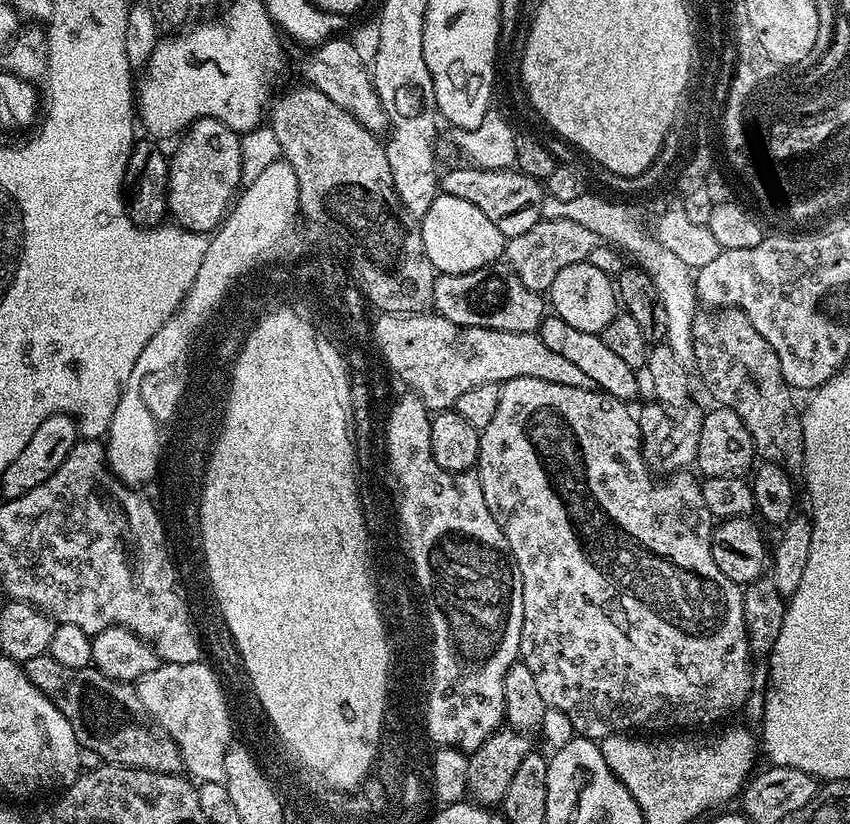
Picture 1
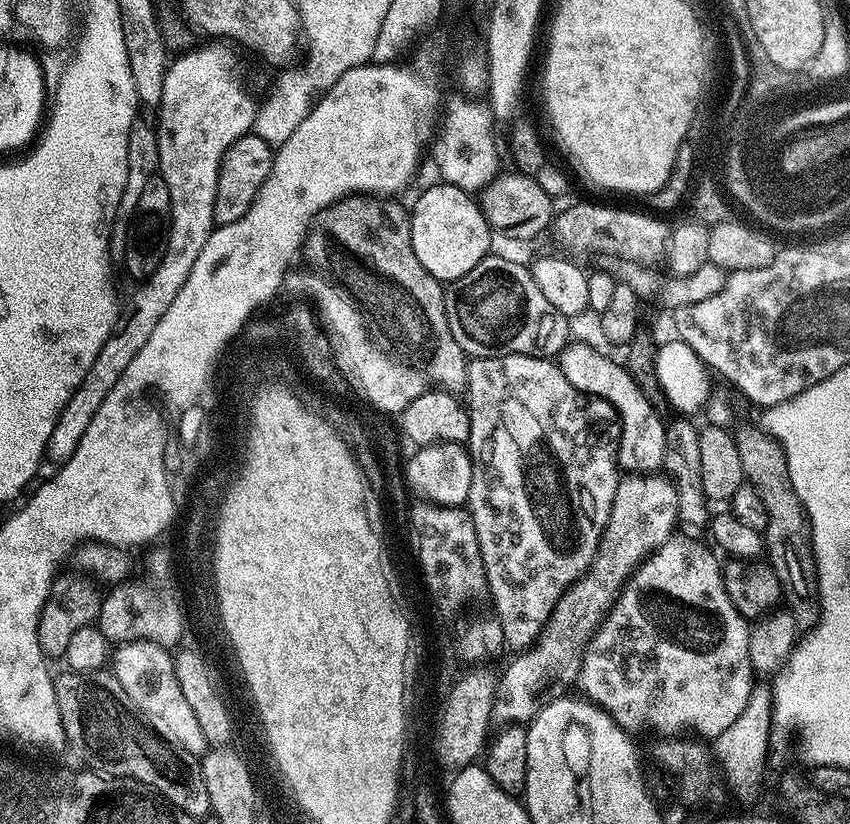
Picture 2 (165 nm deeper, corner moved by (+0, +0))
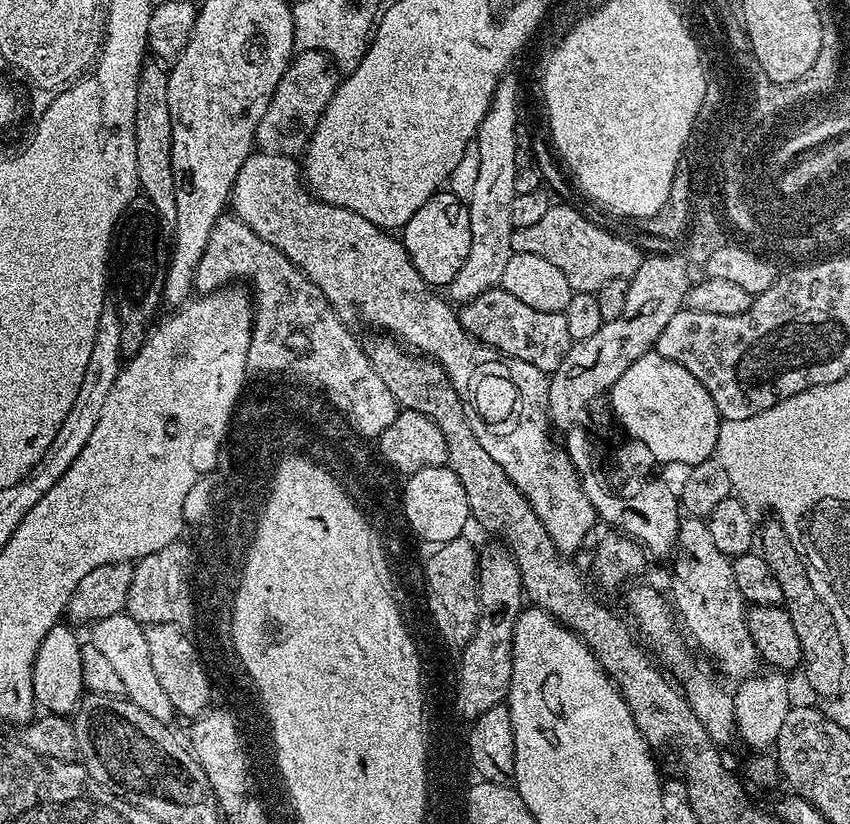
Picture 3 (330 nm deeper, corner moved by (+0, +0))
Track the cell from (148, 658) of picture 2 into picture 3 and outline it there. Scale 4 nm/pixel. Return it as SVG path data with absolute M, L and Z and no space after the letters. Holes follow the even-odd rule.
M119 612L110 618L102 618L97 624L91 625L90 642L98 646L98 650L110 662L110 667L118 674L118 679L122 681L124 687L123 695L138 706L138 710L146 710L150 718L171 721L172 704L174 696L164 689L164 680L155 673L154 662L152 661L152 650L146 646L146 634L144 628L134 617Z

